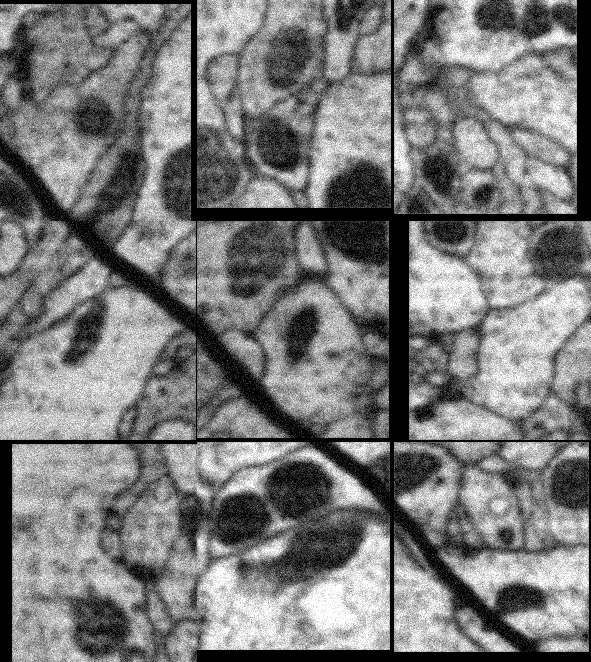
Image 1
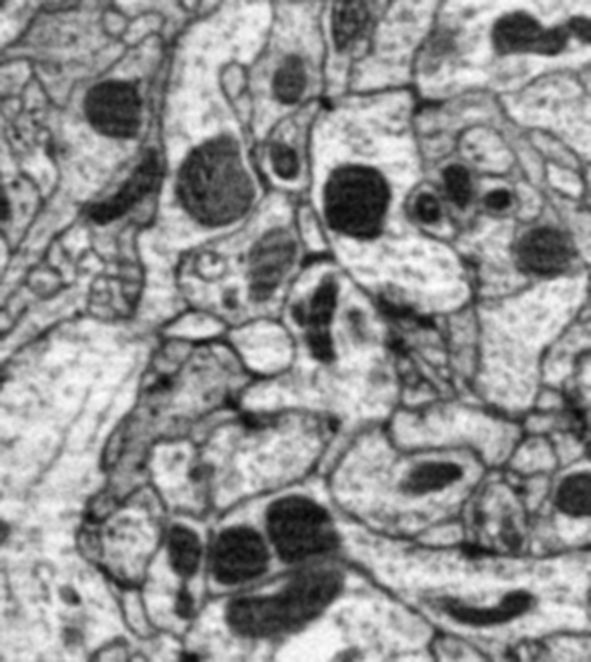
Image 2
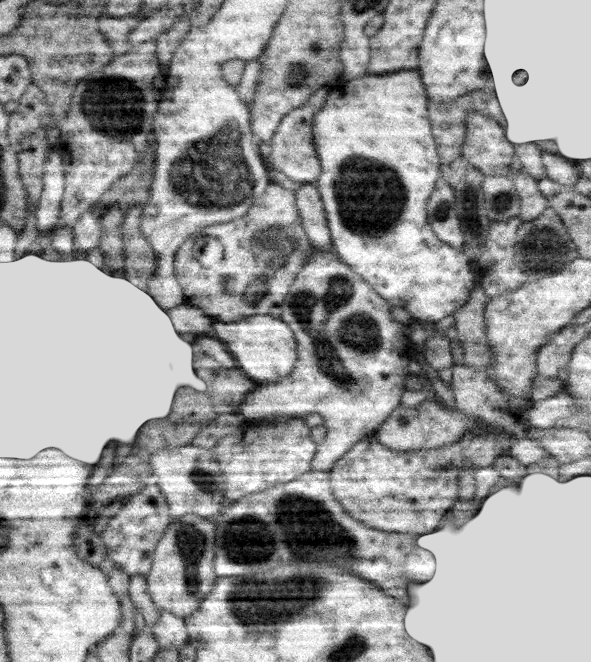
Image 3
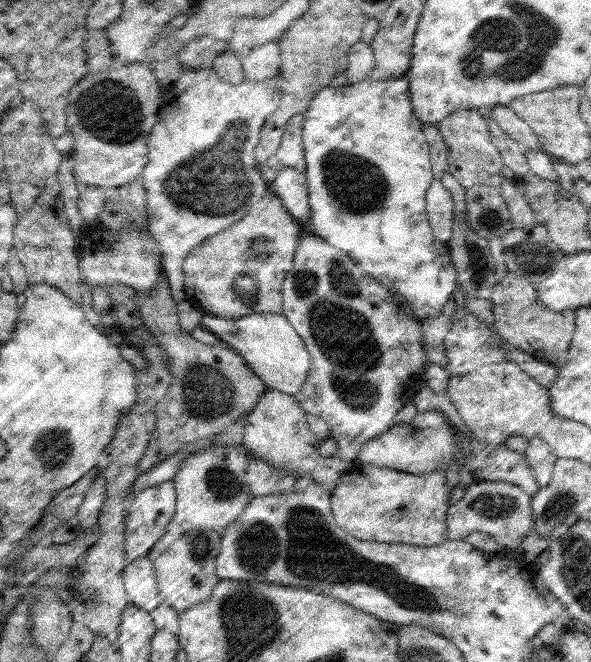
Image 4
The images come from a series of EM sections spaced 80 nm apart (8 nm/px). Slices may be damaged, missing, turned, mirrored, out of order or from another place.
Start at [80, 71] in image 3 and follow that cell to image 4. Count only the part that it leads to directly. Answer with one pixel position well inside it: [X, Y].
[41, 35]

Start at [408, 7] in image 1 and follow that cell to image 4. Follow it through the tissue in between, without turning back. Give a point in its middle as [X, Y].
[393, 45]

